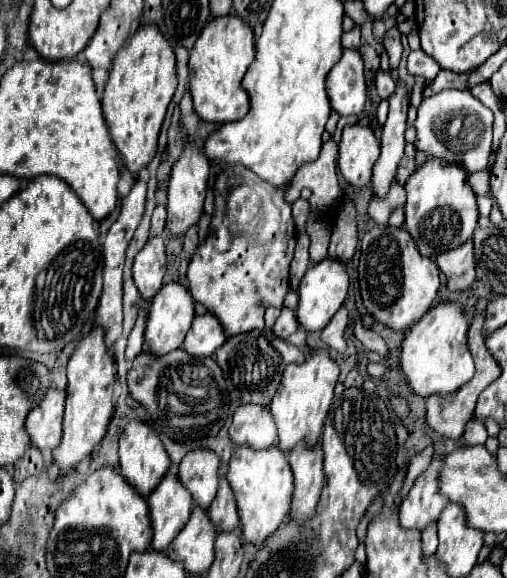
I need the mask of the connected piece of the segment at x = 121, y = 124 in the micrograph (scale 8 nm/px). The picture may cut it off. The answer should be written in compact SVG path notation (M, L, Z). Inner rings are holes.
M152 24L140 26L128 46L116 54L102 96L102 112L110 138L124 162L124 168L134 176L138 176L138 172L146 168L158 152L158 134L176 90L174 52L156 28L158 26Z

